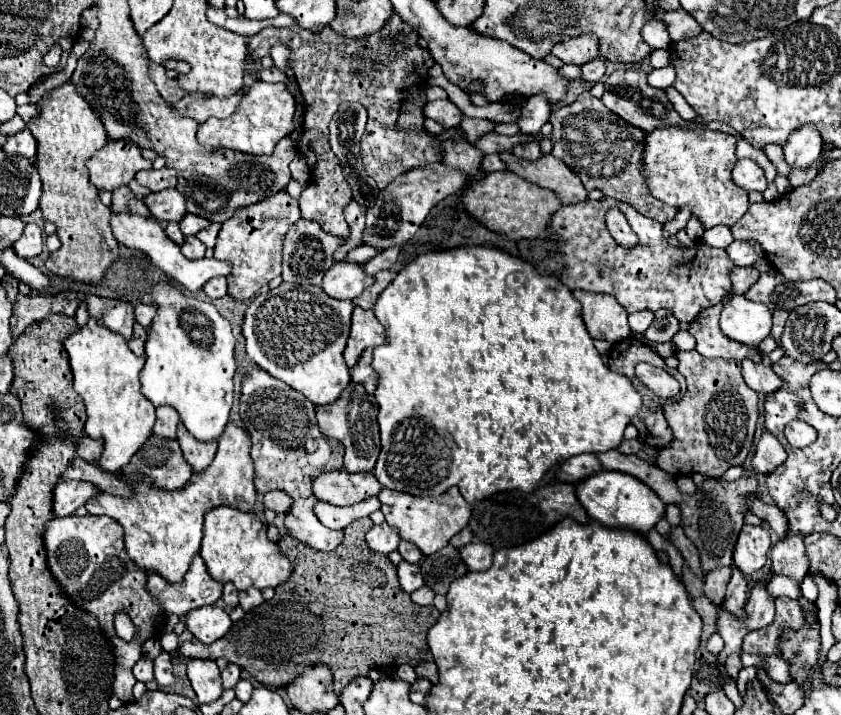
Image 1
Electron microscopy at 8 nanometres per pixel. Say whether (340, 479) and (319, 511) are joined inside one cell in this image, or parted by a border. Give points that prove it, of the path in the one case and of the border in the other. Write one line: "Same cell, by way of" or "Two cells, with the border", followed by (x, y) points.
Two cells, with the border (317, 501), (325, 501), (330, 503), (330, 505), (337, 505), (338, 507), (351, 507), (356, 505), (356, 503), (361, 503), (364, 499), (377, 496)

